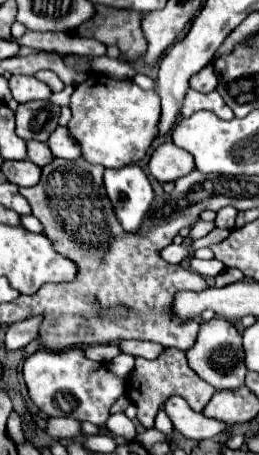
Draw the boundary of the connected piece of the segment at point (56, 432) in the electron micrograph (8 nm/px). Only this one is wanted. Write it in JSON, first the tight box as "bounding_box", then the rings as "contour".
{"bounding_box":[47,418,83,438],"contour":[[[49,418],[47,422],[47,434],[51,434],[53,438],[77,438],[77,436],[83,436],[83,430],[81,430],[81,422],[73,420],[73,418]]]}

